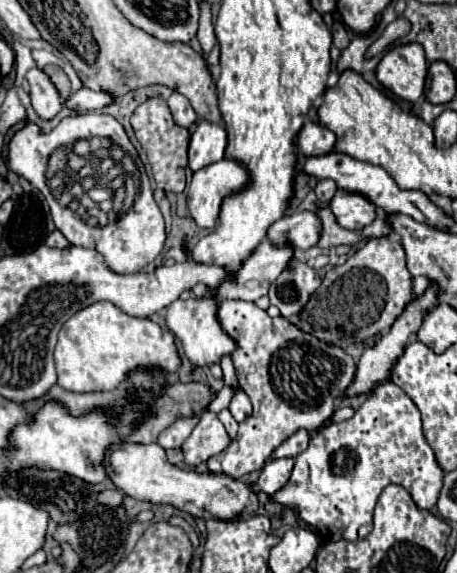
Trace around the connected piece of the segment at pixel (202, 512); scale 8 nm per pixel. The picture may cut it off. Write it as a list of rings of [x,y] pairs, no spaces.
[[[113,444],[103,458],[103,468],[123,494],[135,500],[147,500],[151,504],[171,504],[197,518],[207,520],[211,516],[219,520],[233,520],[237,516],[251,516],[259,508],[259,500],[251,484],[227,474],[199,474],[181,470],[167,462],[165,450],[157,444]]]

